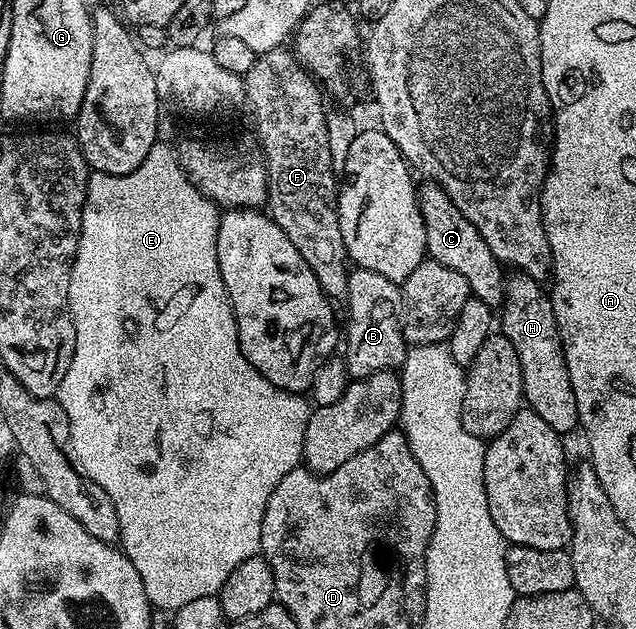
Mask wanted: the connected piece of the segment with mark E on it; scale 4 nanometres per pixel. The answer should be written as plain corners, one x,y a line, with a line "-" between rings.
165,142
154,144
142,165
123,176
91,171
82,211
80,238
68,282
68,302
70,316
74,319
76,346
72,362
68,362
68,370
64,370
62,375
56,399
68,418
70,456
76,467
89,480
96,482
96,486
100,486
108,498
112,498
112,506
116,506
120,547
132,566
136,566
136,574
140,574
140,582
144,582
144,594
155,609
173,610
196,598
217,596
228,574
232,574
240,562
261,553
260,526
264,522
268,498
272,498
272,490
276,490
280,478
303,463
304,432
312,411
305,395
285,392
283,388
268,382
268,378
264,378
240,350
236,318
226,293
224,278
220,278
220,266
216,258
219,215
214,201
186,177
186,172
178,163
177,151
171,145
169,148

